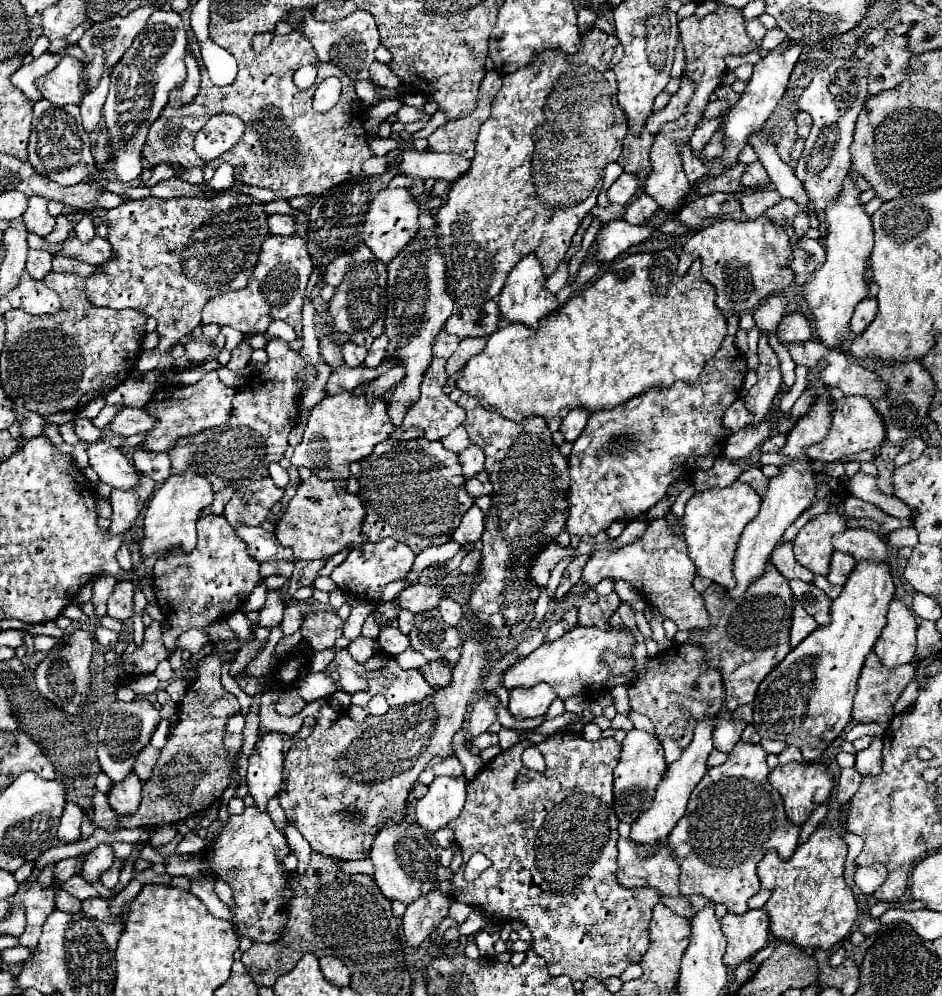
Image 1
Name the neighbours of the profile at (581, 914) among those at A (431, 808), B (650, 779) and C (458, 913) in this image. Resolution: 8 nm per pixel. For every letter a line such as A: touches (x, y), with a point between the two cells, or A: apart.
A: touches (462, 807)
B: touches (613, 784)
C: touches (462, 903)

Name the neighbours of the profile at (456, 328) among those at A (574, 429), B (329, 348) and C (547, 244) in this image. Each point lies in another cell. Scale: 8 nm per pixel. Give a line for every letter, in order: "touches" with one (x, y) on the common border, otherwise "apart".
A: apart
B: apart
C: touches (478, 305)

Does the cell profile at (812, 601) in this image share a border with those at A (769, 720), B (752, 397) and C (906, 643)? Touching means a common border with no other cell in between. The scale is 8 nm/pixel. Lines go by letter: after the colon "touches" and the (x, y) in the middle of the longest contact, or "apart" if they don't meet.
A: touches (829, 615)
B: apart
C: apart

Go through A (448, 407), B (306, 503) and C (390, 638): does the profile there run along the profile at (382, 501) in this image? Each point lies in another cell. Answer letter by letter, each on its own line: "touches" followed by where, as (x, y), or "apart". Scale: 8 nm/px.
A: touches (431, 440)
B: touches (363, 517)
C: apart

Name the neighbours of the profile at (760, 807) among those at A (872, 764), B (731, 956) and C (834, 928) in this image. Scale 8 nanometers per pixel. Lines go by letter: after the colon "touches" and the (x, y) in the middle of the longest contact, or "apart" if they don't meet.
A: apart
B: touches (738, 914)
C: touches (778, 856)

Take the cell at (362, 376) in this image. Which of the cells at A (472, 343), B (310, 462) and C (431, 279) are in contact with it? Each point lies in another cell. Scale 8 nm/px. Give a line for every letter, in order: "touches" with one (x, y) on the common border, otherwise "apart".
A: apart
B: touches (340, 392)
C: touches (393, 358)

